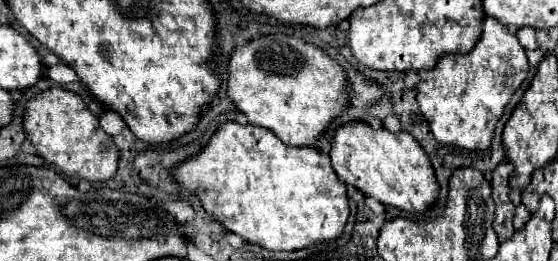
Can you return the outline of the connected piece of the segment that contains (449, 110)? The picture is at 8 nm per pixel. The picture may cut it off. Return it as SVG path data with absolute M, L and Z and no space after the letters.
M494 17L482 19L482 35L470 53L446 53L432 69L420 71L416 101L438 143L464 149L488 149L494 125L498 123L512 93L528 75L528 59L518 43Z

